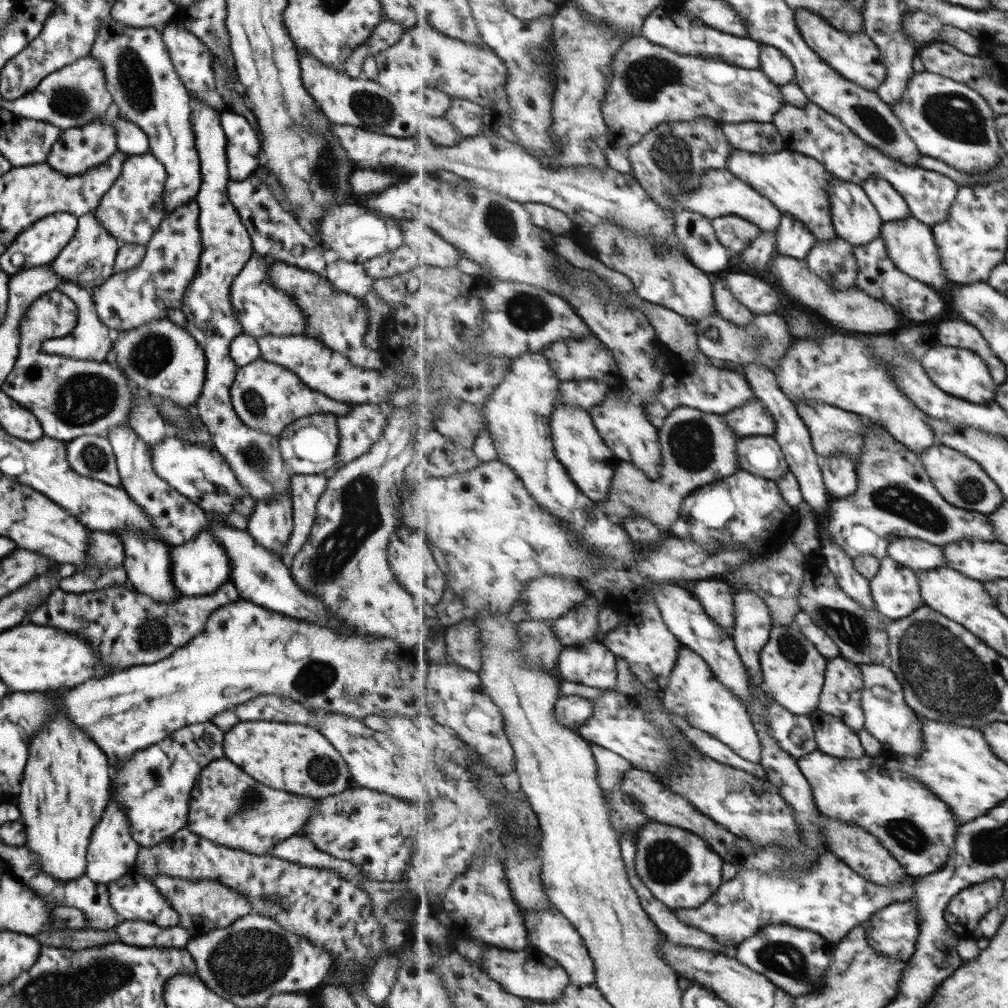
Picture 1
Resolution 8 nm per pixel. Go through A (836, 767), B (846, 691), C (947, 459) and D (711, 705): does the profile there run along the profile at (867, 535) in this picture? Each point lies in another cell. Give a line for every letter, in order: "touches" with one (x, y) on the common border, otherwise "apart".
A: apart
B: apart
C: touches (944, 496)
D: apart

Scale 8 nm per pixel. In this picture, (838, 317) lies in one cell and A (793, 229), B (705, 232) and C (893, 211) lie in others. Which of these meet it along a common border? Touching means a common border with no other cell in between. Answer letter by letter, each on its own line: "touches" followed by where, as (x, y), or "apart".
A: touches (791, 256)
B: apart
C: apart

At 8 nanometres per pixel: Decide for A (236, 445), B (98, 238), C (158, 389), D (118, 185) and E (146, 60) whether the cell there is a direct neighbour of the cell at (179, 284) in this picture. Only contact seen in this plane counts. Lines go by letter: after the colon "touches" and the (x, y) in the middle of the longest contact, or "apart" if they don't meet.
A: touches (198, 253)
B: touches (104, 279)
C: touches (140, 325)
D: touches (154, 230)
E: touches (179, 206)

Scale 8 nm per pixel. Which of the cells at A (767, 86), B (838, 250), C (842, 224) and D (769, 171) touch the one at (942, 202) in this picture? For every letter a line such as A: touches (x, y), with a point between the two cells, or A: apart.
A: touches (776, 112)
B: apart
C: touches (847, 180)
D: touches (814, 159)

